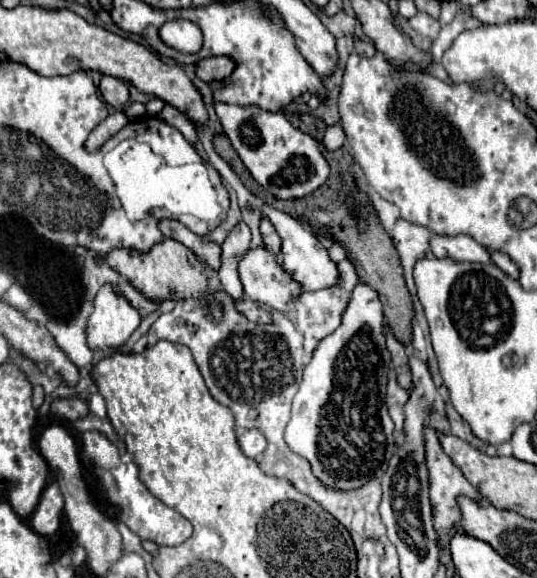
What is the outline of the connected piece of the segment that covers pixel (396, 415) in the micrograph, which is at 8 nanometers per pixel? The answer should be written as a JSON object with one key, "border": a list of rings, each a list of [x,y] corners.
{"border":[[[395,371],[389,373],[389,387],[387,387],[387,407],[389,415],[395,423],[397,433],[405,433],[405,417],[403,417],[403,405],[409,401],[409,393],[397,383]]]}

